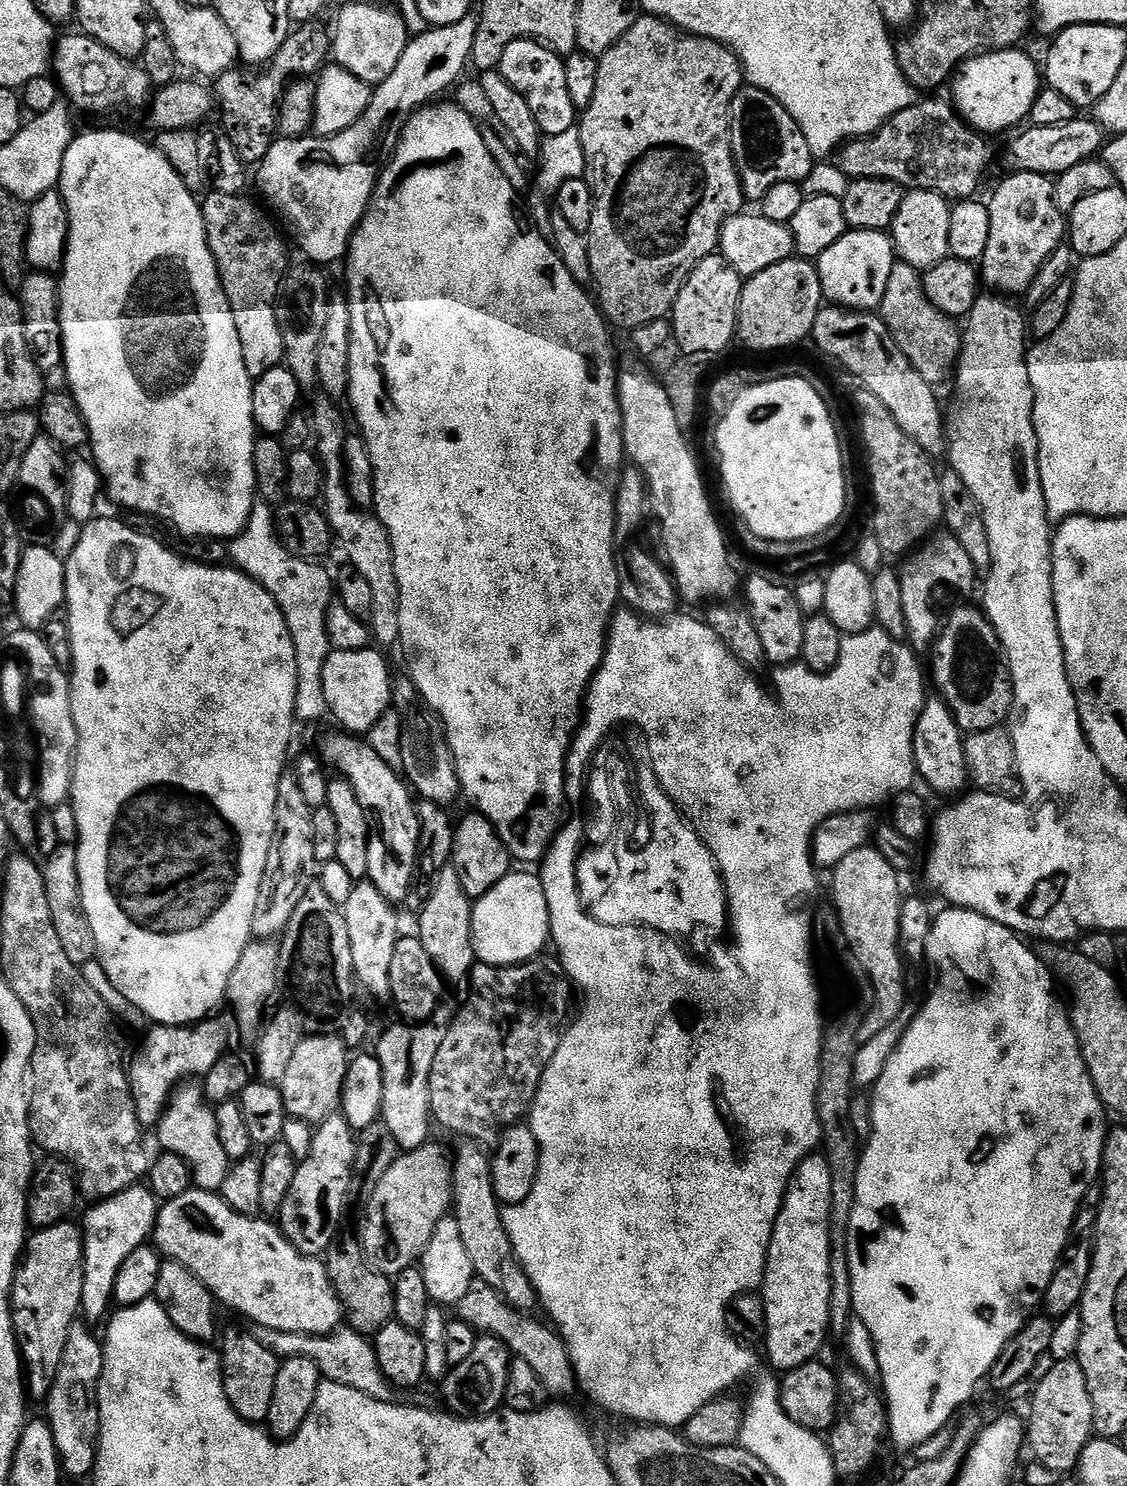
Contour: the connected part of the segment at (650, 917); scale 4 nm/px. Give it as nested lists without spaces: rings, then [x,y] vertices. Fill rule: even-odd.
[[[666,798],[658,802],[662,804],[660,814],[668,816],[658,816],[658,842],[652,840],[652,844],[644,848],[644,880],[636,880],[636,884],[624,884],[624,880],[617,881],[613,888],[601,895],[603,897],[590,911],[600,924],[615,928],[653,928],[656,932],[673,938],[692,936],[691,947],[700,948],[703,944],[718,939],[723,932],[725,935],[729,927],[728,896],[724,892],[724,877],[720,875],[720,867],[716,865],[712,852],[701,842],[700,835],[692,829],[691,824],[685,821],[683,815],[670,816],[674,814],[674,810],[670,810]]]

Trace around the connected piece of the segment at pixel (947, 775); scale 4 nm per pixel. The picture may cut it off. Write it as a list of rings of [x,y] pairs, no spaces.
[[[939,698],[925,699],[924,709],[920,711],[920,717],[914,730],[912,745],[914,746],[916,770],[921,781],[924,779],[940,796],[953,795],[952,797],[955,797],[965,791],[964,784],[969,783],[969,778],[968,767],[964,761],[964,736],[947,702]]]

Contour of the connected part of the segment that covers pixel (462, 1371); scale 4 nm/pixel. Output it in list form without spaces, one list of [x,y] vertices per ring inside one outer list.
[[[477,1335],[470,1358],[466,1358],[466,1362],[451,1365],[448,1375],[439,1385],[440,1392],[444,1395],[444,1404],[448,1407],[445,1409],[451,1415],[461,1418],[475,1418],[499,1413],[505,1403],[509,1363],[510,1353],[504,1343],[493,1336]]]

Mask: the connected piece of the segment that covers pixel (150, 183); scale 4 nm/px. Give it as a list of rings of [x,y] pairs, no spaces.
[[[84,132],[81,136],[79,133],[66,150],[58,191],[68,211],[68,249],[58,280],[60,325],[64,339],[62,366],[68,375],[72,397],[78,402],[88,423],[88,439],[92,448],[90,456],[99,469],[106,492],[112,495],[114,503],[129,508],[129,513],[173,524],[184,538],[231,541],[247,526],[252,505],[258,500],[254,478],[254,446],[258,439],[252,401],[254,381],[246,370],[238,326],[234,326],[230,302],[220,285],[212,251],[208,249],[201,201],[185,186],[172,163],[149,141],[147,144],[124,132]]]

